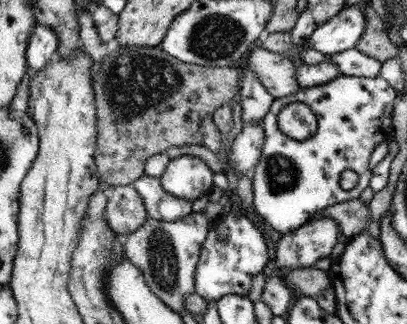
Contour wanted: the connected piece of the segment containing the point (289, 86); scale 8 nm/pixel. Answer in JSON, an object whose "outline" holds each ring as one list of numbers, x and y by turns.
{"outline":[[263,47,251,48,243,62,257,74,259,82,274,98,285,97,302,90,295,76,298,63,288,54,272,53]]}

